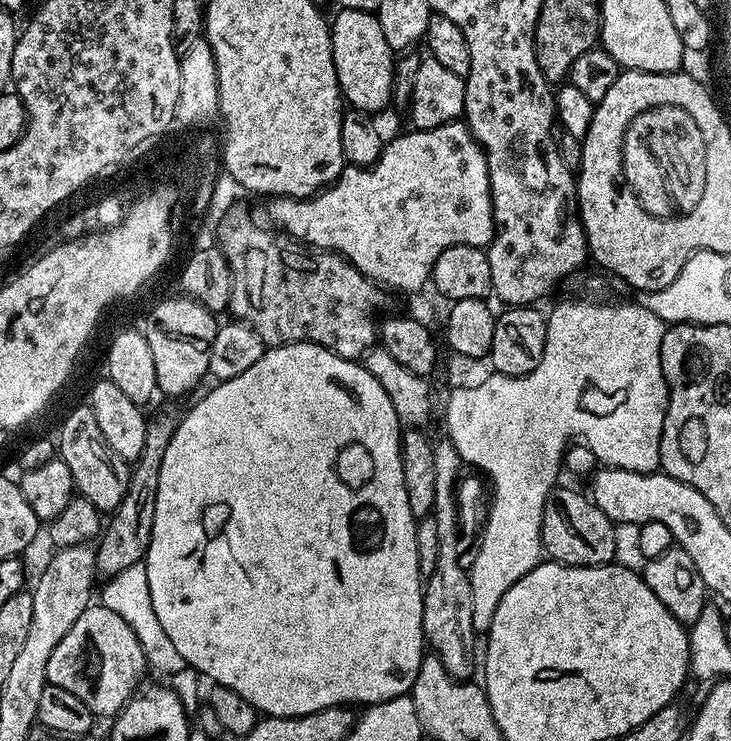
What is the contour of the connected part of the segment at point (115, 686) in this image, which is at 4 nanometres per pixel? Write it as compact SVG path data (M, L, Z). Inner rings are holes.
M96 602L82 613L78 622L74 622L74 626L70 626L66 638L62 638L58 646L54 646L54 654L50 654L50 662L46 662L46 678L49 684L62 686L62 690L70 690L70 694L74 694L81 702L86 702L93 717L112 718L136 695L138 685L141 683L139 680L143 678L147 668L148 659L142 650L142 642L138 642L138 634L134 634L134 630L130 630L130 626L126 626L126 622L123 618L118 618L114 610Z

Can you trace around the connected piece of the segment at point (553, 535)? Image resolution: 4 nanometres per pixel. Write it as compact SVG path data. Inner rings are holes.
M557 487L553 495L544 504L544 517L540 527L540 542L545 553L548 552L553 561L561 564L575 564L578 568L596 568L600 564L611 564L616 556L617 525L587 495L575 492L572 488Z

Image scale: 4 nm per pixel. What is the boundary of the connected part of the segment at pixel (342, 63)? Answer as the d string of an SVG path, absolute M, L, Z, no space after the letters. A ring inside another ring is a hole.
M340 8L336 17L331 17L332 49L334 66L343 99L357 113L380 112L393 99L394 53L382 34L378 18L371 12Z

